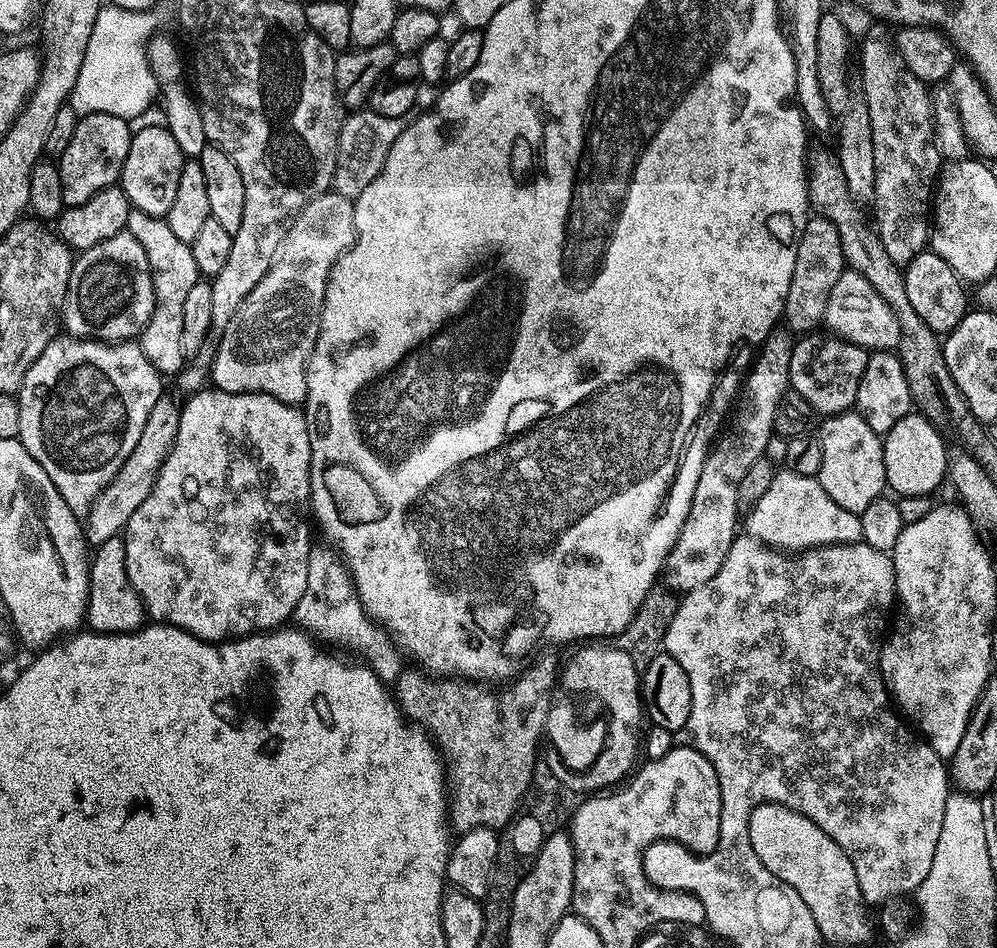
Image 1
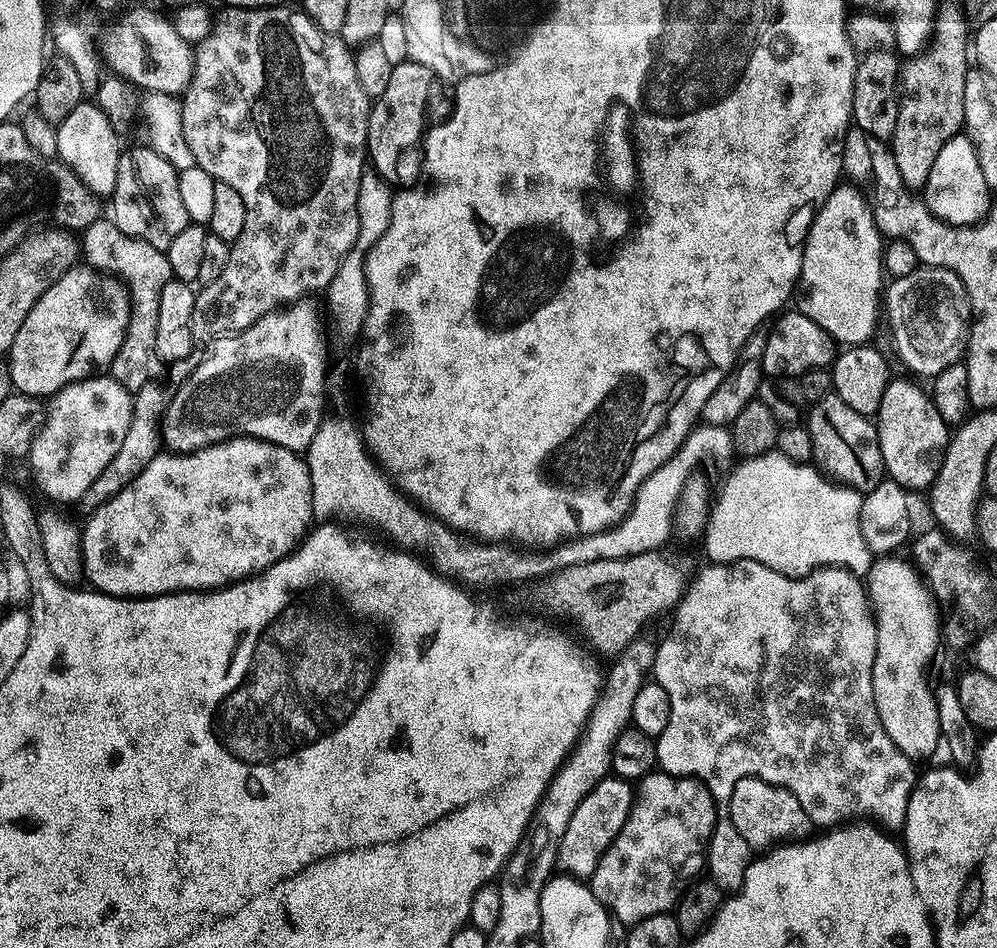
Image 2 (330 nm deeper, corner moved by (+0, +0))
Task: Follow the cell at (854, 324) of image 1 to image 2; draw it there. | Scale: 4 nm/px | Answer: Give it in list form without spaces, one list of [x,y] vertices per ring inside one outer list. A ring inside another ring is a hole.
[[[921,266],[914,270],[914,274],[906,274],[906,278],[892,280],[886,288],[886,320],[887,316],[888,324],[892,327],[892,340],[896,343],[896,352],[910,371],[931,378],[942,374],[946,366],[954,366],[965,359],[974,317],[958,274],[945,268]]]

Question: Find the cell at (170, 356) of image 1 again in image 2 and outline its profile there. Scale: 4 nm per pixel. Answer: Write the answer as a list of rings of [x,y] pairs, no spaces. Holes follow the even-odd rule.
[[[111,218],[95,220],[82,232],[82,256],[87,267],[115,278],[126,289],[130,301],[128,325],[122,338],[122,346],[112,359],[110,375],[126,391],[135,394],[142,386],[153,383],[161,375],[162,361],[156,353],[158,338],[158,298],[162,298],[162,286],[173,279],[170,262],[161,249],[150,246],[130,234],[122,234]]]

